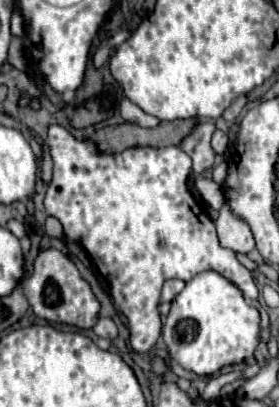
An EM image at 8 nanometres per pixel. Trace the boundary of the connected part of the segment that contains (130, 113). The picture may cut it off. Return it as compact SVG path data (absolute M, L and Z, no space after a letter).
M123 97L119 101L119 111L121 111L121 117L125 121L131 121L131 123L137 123L141 127L155 127L159 125L159 119L153 117L153 115L147 115L145 111L141 111L141 107L137 107L133 101L129 101L127 97Z

